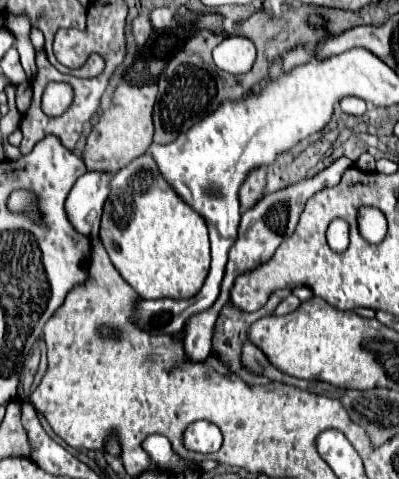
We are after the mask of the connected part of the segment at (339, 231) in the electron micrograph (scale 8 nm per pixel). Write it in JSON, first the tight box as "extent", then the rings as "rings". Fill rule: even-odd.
{"extent":[327,218,349,252],"rings":[[[335,218],[327,228],[327,244],[333,252],[345,252],[349,244],[349,226],[345,220]]]}

